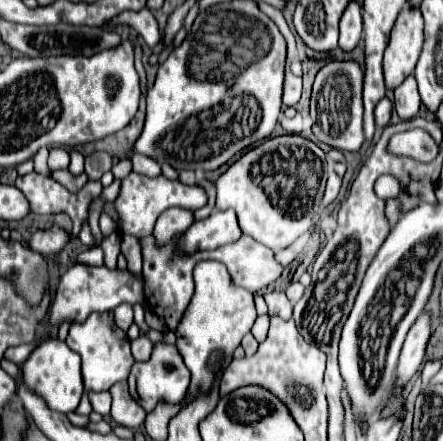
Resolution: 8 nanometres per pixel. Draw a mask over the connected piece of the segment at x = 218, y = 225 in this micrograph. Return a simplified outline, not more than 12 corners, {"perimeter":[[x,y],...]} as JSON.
{"perimeter":[[215,209],[185,231],[183,251],[217,249],[241,237],[235,211]]}

